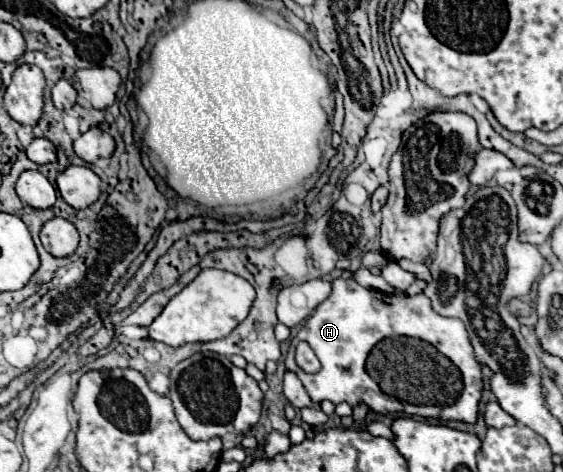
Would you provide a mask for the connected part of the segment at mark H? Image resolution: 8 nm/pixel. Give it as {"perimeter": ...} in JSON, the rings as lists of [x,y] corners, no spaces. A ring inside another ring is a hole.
{"perimeter":[[[345,278],[333,280],[331,286],[331,296],[321,302],[313,316],[301,326],[291,340],[285,358],[285,368],[297,374],[315,404],[331,400],[333,404],[347,402],[349,406],[357,406],[363,402],[375,414],[439,418],[467,424],[477,422],[483,392],[483,364],[473,356],[473,346],[467,340],[467,330],[461,320],[433,312],[431,300],[425,294],[385,294],[363,288],[355,280]],[[411,336],[419,340],[413,340]],[[299,342],[307,342],[317,354],[321,362],[317,374],[305,374],[295,364],[293,354]],[[375,344],[377,348],[373,348]]]}

